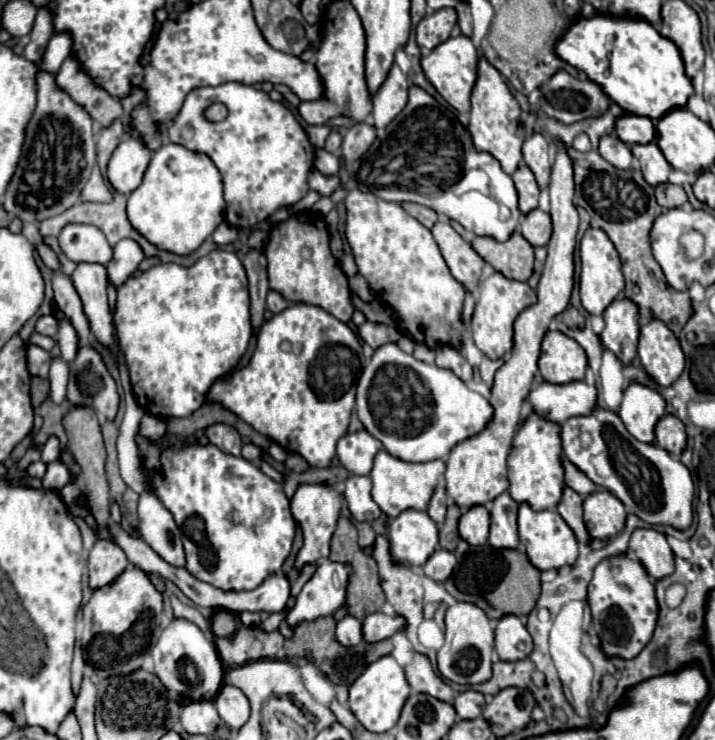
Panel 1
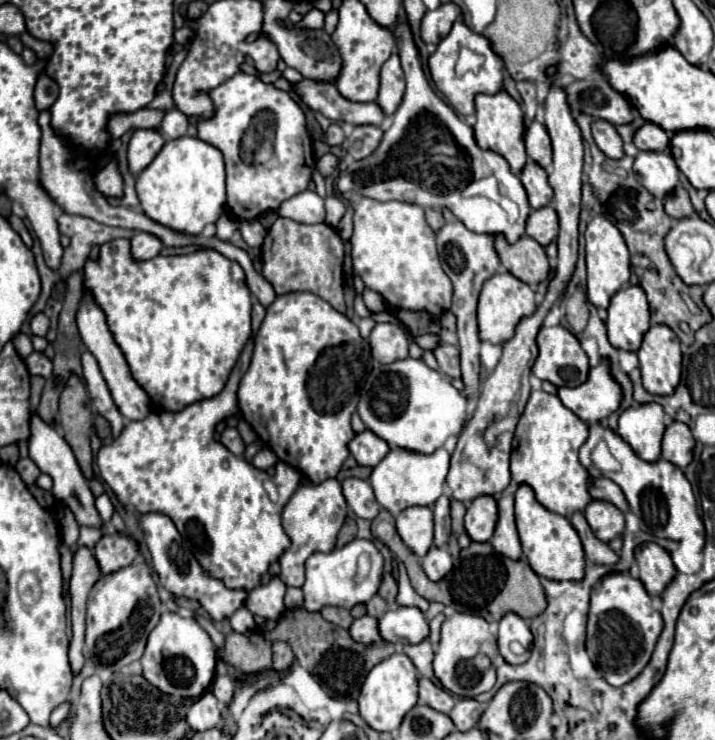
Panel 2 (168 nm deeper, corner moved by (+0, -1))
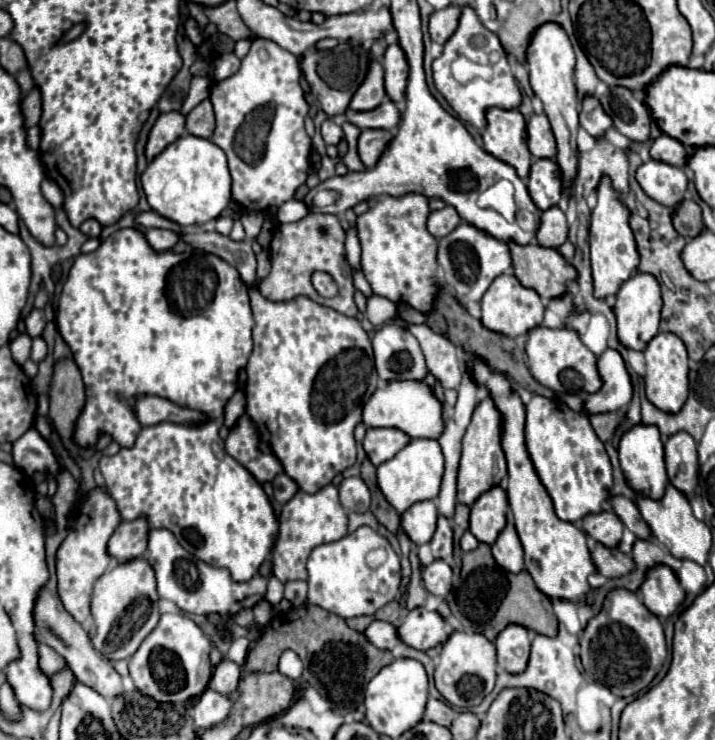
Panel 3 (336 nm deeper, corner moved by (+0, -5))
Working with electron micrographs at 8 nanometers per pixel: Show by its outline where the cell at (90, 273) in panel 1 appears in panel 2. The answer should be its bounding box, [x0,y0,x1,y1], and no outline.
[78,291,150,419]

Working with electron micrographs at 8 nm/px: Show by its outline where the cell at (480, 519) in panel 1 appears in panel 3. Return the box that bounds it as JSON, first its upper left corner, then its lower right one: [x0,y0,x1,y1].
[470,487,508,545]

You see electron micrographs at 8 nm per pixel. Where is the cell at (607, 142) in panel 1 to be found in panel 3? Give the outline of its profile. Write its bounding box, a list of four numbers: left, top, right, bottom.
[580,97,612,137]

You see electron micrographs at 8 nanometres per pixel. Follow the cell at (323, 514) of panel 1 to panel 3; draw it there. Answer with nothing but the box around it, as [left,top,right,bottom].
[274,485,346,583]

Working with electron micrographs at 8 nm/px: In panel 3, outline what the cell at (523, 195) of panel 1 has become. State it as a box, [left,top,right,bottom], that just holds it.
[528,161,562,211]

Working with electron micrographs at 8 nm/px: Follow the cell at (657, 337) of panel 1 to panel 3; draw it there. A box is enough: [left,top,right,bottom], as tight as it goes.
[642,333,688,413]

